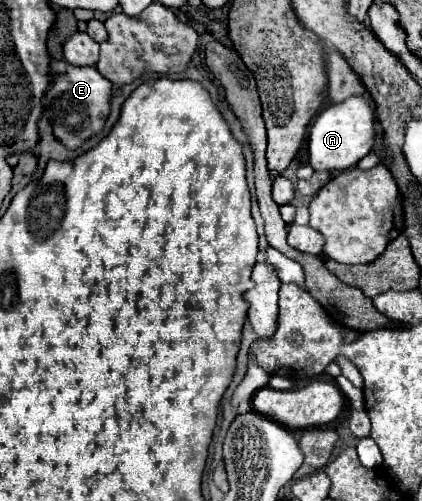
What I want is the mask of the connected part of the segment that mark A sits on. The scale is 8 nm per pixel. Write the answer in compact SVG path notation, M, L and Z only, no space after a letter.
M352 95L342 103L334 103L324 109L310 127L308 149L310 165L314 171L344 171L354 167L362 157L366 157L376 139L376 111L370 95Z

